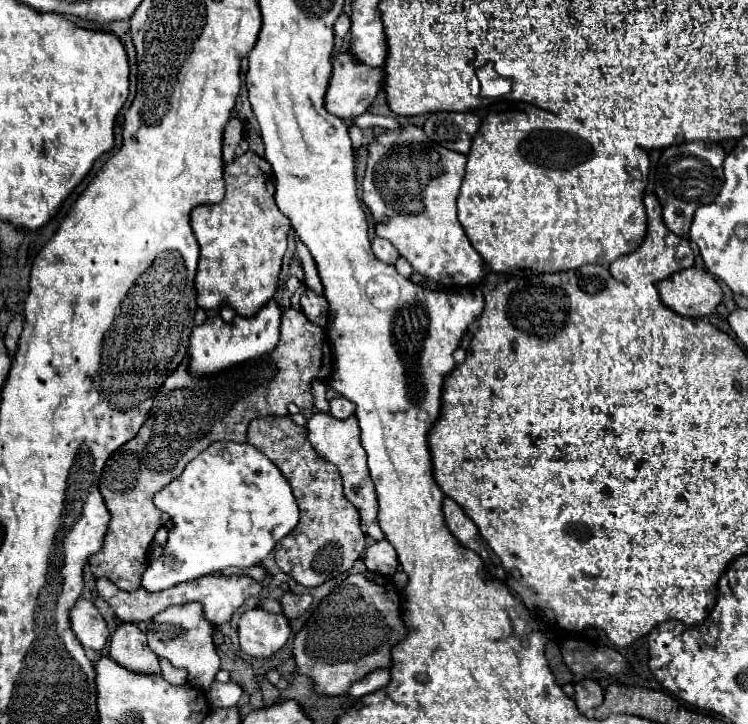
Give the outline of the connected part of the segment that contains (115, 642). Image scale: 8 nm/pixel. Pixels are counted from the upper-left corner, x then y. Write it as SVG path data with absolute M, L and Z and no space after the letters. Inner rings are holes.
M134 622L116 626L110 638L110 656L122 666L128 666L128 670L140 670L142 674L160 672L158 656L148 648L146 634Z

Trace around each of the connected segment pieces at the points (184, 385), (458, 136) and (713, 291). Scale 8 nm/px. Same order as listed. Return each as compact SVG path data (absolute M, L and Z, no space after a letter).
M288 308L282 312L282 324L280 324L280 342L276 348L256 360L250 360L238 368L230 368L222 374L218 374L212 380L194 380L188 370L186 370L188 358L178 366L162 384L160 392L154 398L152 410L148 420L142 424L140 432L120 446L108 460L100 476L100 494L104 496L106 508L110 512L110 522L108 530L102 542L102 548L92 554L90 558L90 570L94 578L108 578L114 582L120 590L132 592L140 588L140 574L148 568L148 546L154 540L154 534L160 526L164 526L170 516L160 512L152 498L156 492L160 492L164 486L168 486L172 480L176 480L184 466L196 458L202 450L206 450L214 442L222 440L232 440L232 442L246 442L246 430L248 424L254 418L262 416L286 416L288 414L288 404L294 402L298 408L308 410L314 406L314 396L312 396L312 382L314 380L324 380L324 364L328 364L328 378L332 374L332 348L326 338L326 330L314 322L308 322L302 310Z
M436 112L426 120L424 130L440 146L468 154L480 122L480 116L472 112Z
M686 268L658 282L662 302L680 316L710 316L722 302L722 288L706 268Z

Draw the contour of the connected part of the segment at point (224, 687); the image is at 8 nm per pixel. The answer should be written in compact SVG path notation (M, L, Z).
M214 682L208 690L208 702L212 708L228 708L228 706L236 706L238 698L242 696L242 688L238 684L222 684L222 682Z

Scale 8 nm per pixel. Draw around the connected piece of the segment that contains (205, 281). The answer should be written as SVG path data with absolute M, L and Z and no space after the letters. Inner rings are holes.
M246 152L224 168L224 178L224 200L220 204L198 206L190 214L192 230L200 244L196 302L204 310L232 306L236 314L252 316L278 290L290 224L274 204L274 174L264 158Z

